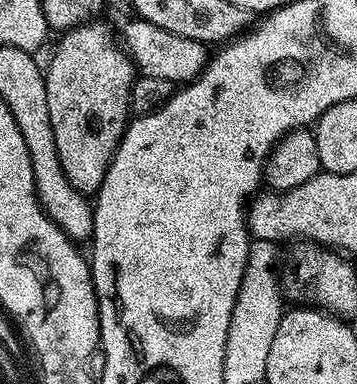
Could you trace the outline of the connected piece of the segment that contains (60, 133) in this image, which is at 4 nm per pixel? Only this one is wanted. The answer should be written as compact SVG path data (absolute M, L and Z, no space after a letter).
M99 23L82 24L80 28L73 28L66 33L60 39L63 41L58 41L55 57L45 69L49 115L61 170L77 191L88 198L98 192L129 123L131 87L137 75L137 69L121 47L116 33L114 36L105 25Z

